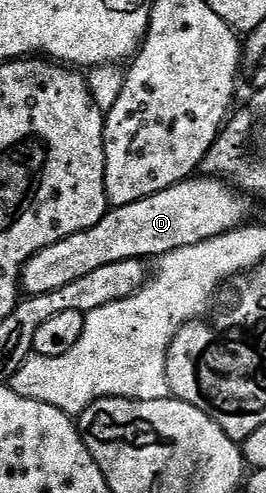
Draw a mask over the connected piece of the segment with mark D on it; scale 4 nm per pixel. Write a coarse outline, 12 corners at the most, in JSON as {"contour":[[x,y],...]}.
{"contour":[[194,176],[28,258],[21,290],[55,292],[132,258],[238,229],[248,197]]}

